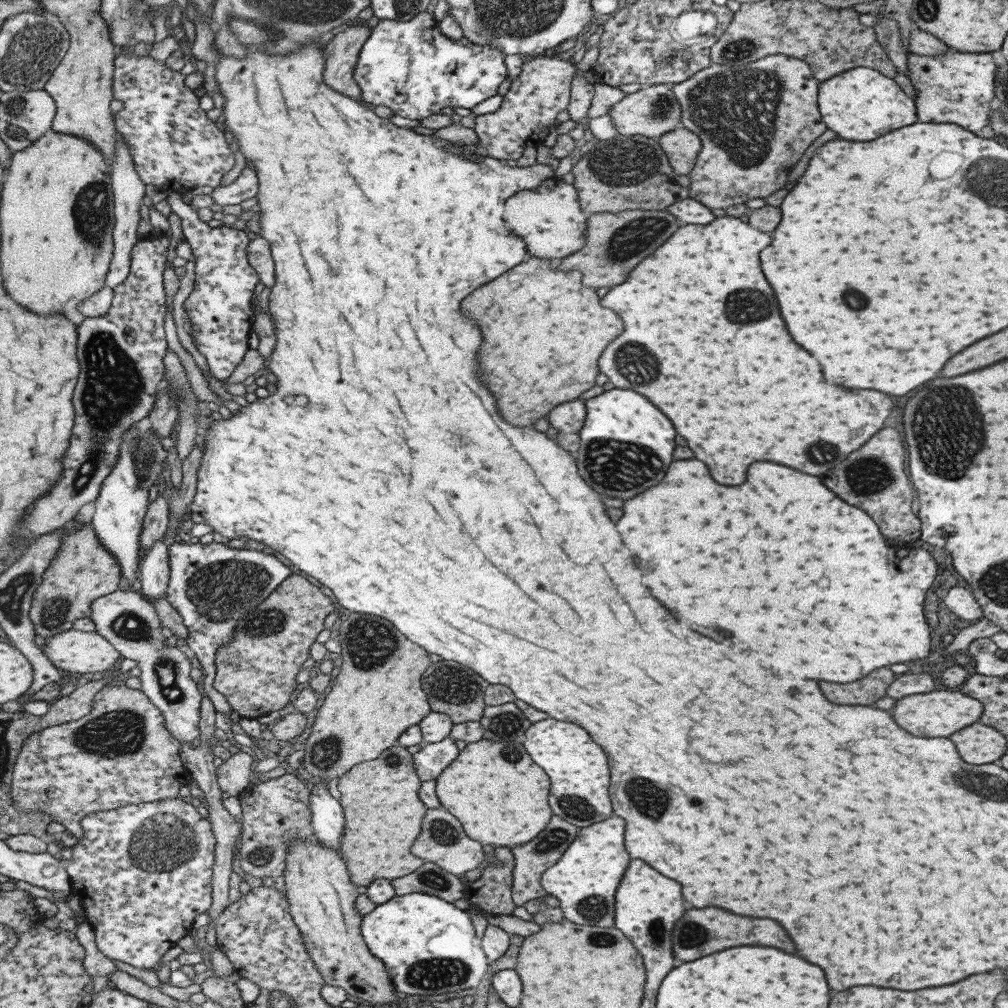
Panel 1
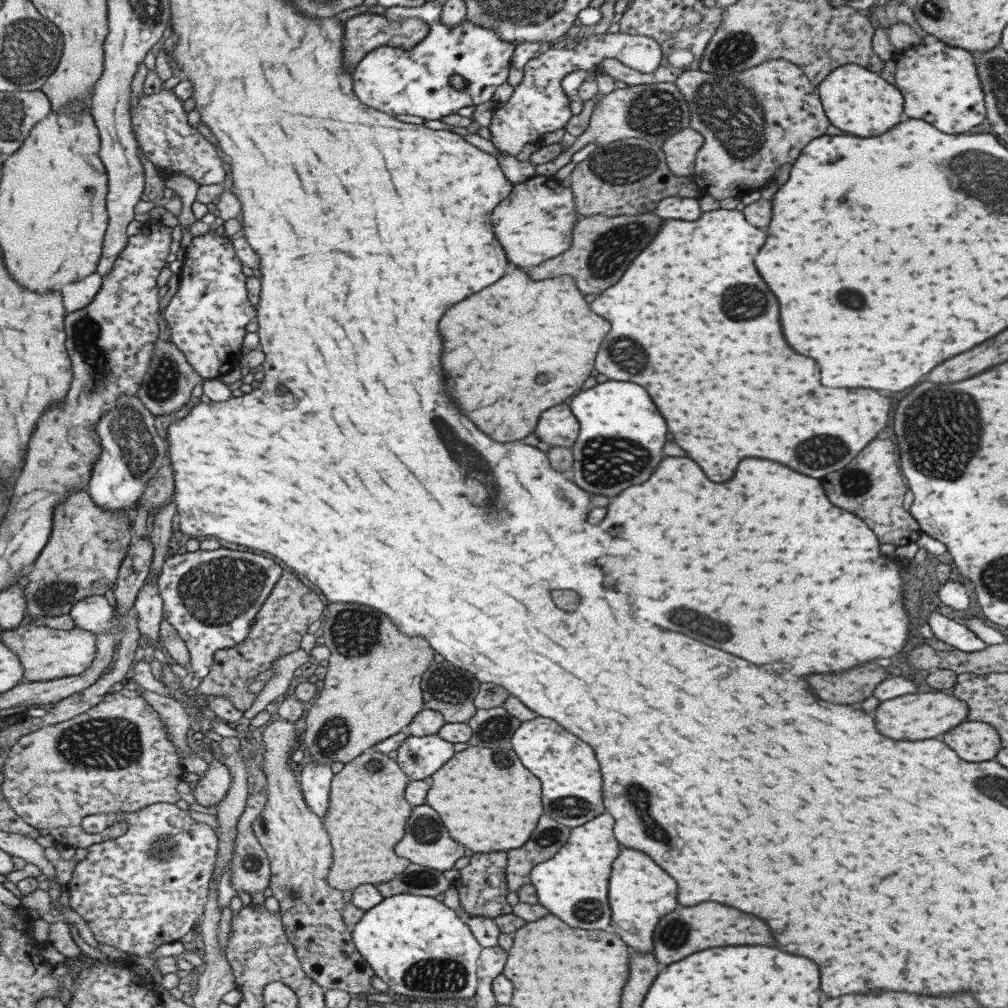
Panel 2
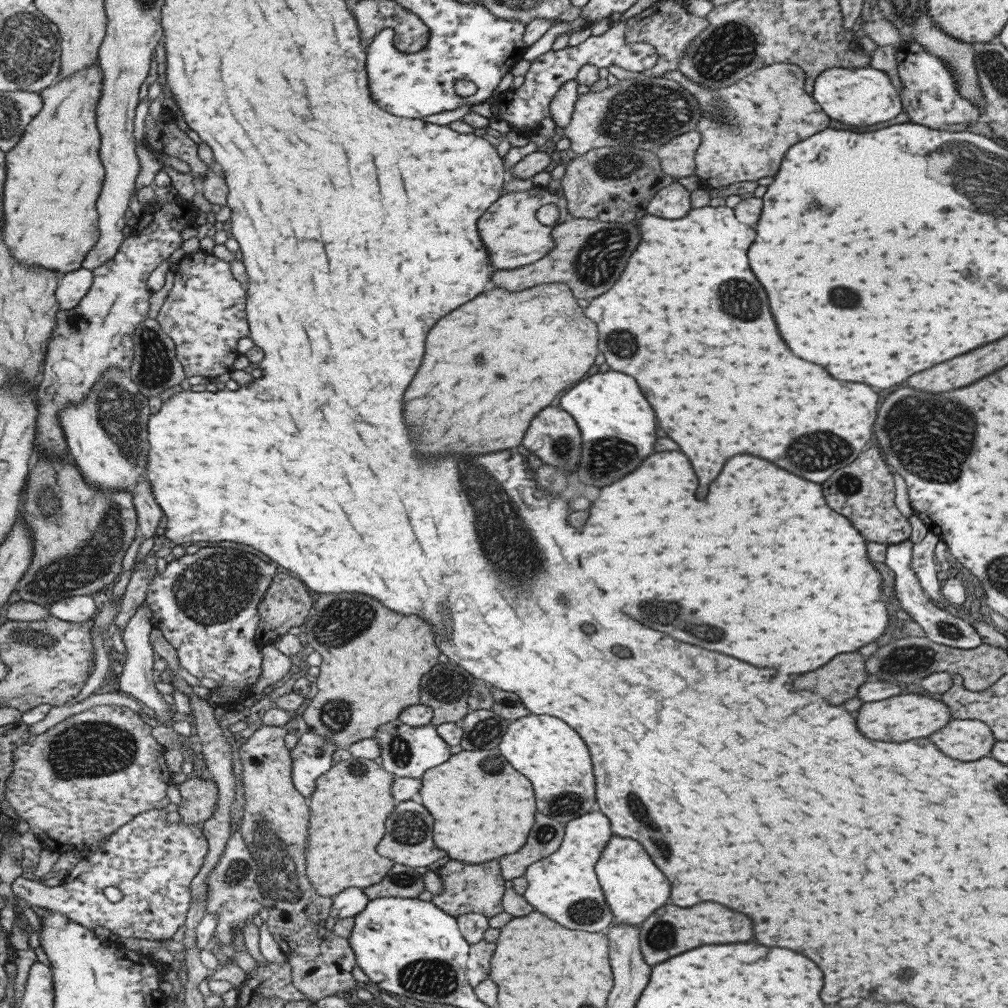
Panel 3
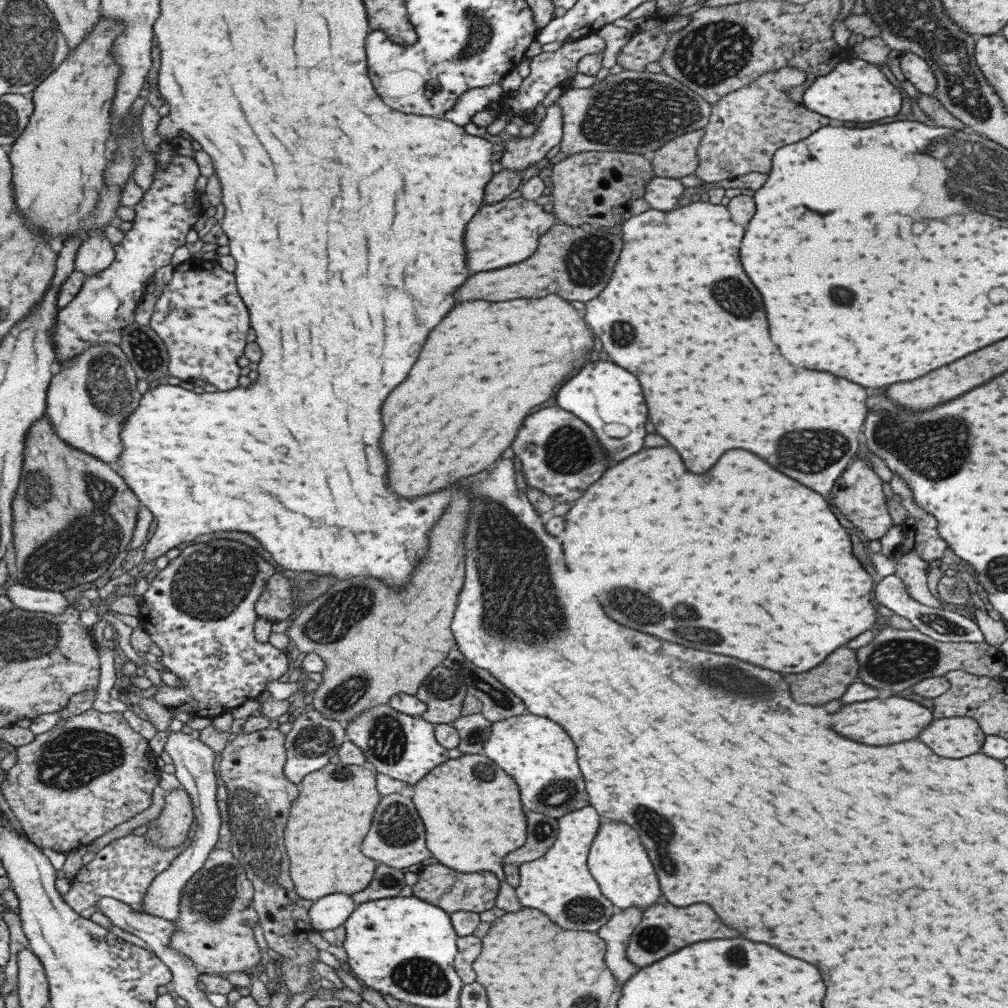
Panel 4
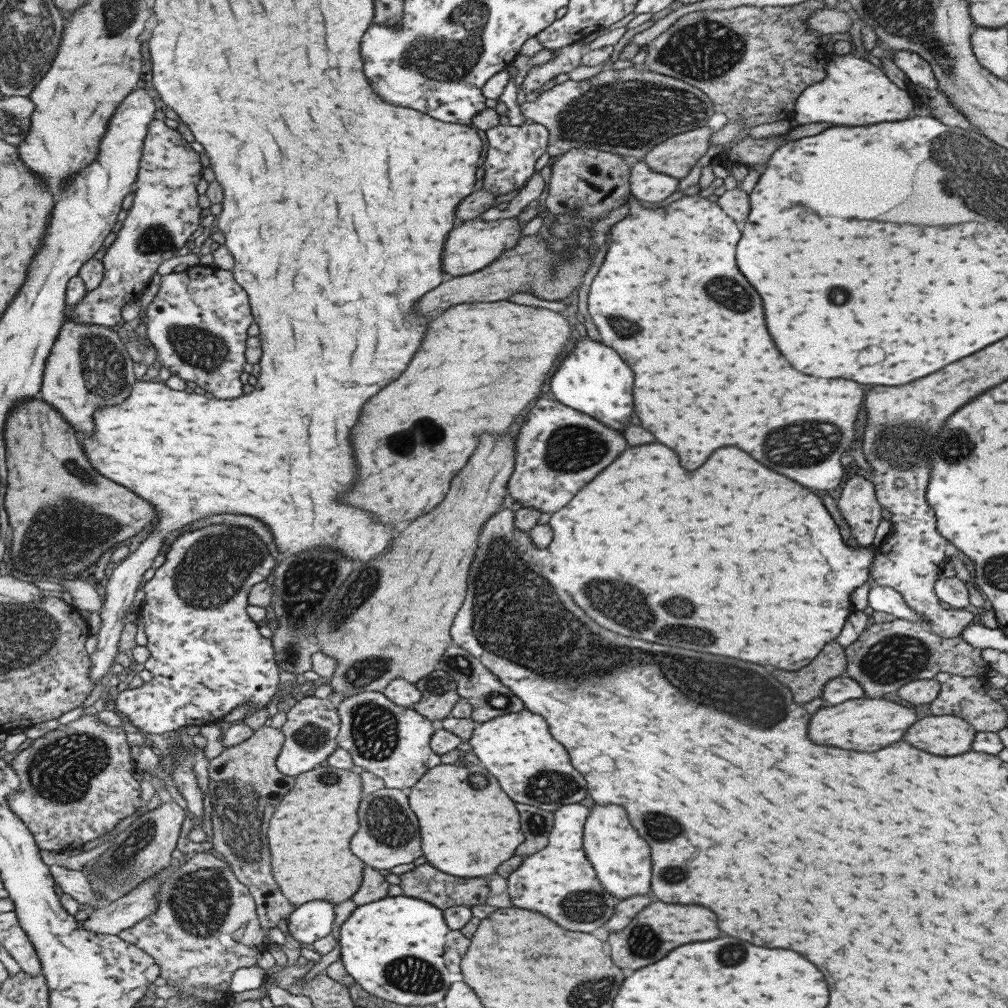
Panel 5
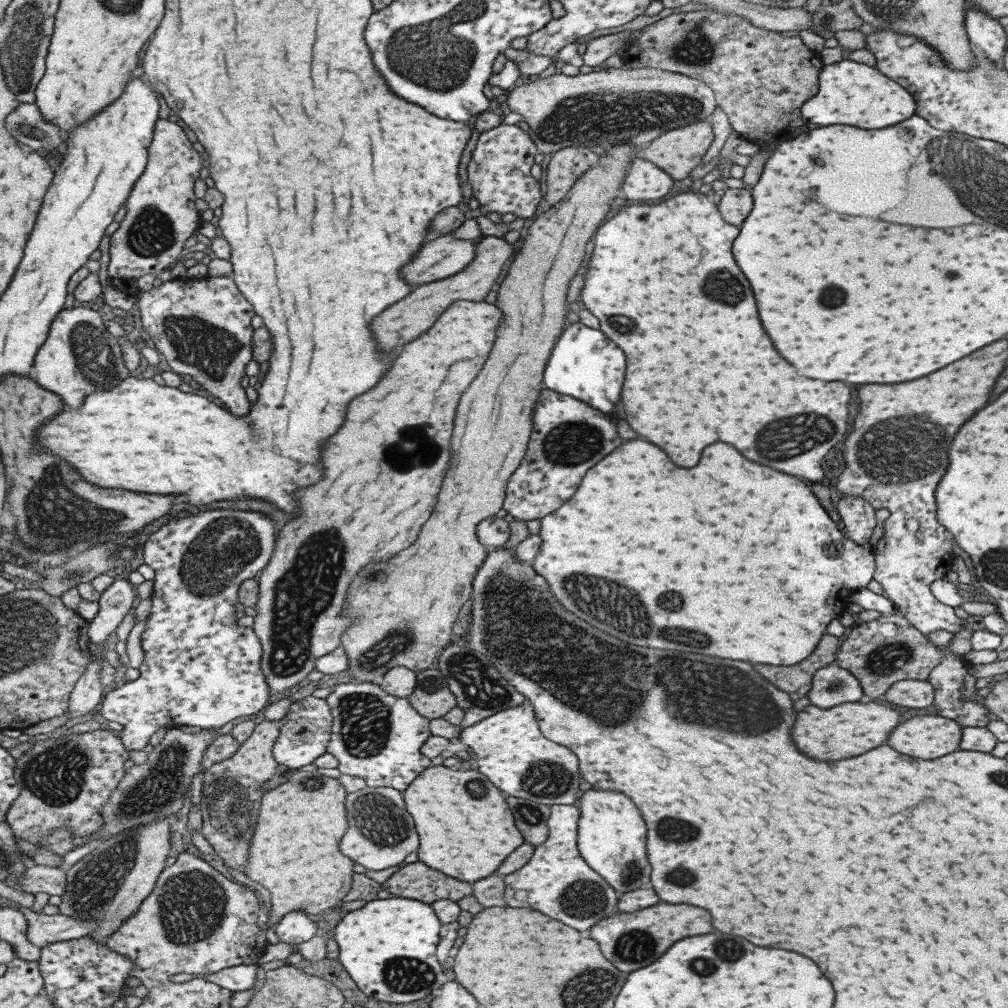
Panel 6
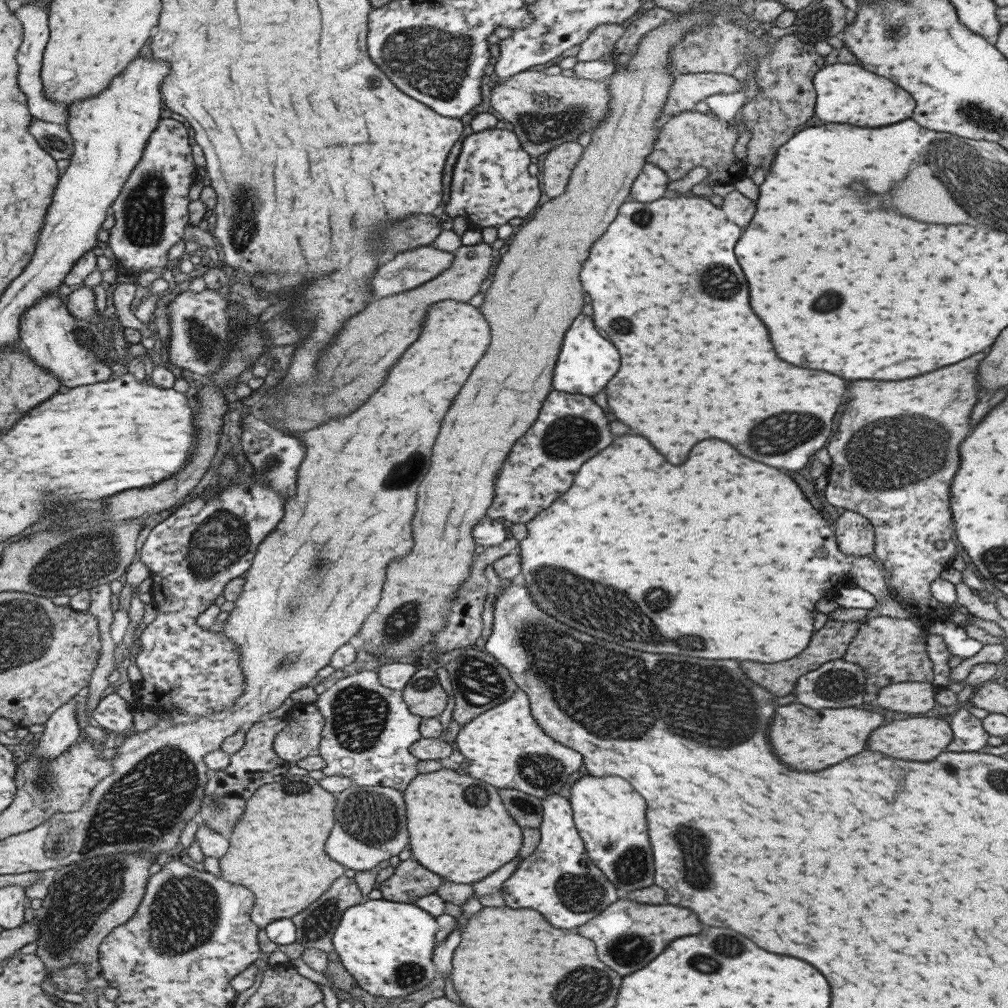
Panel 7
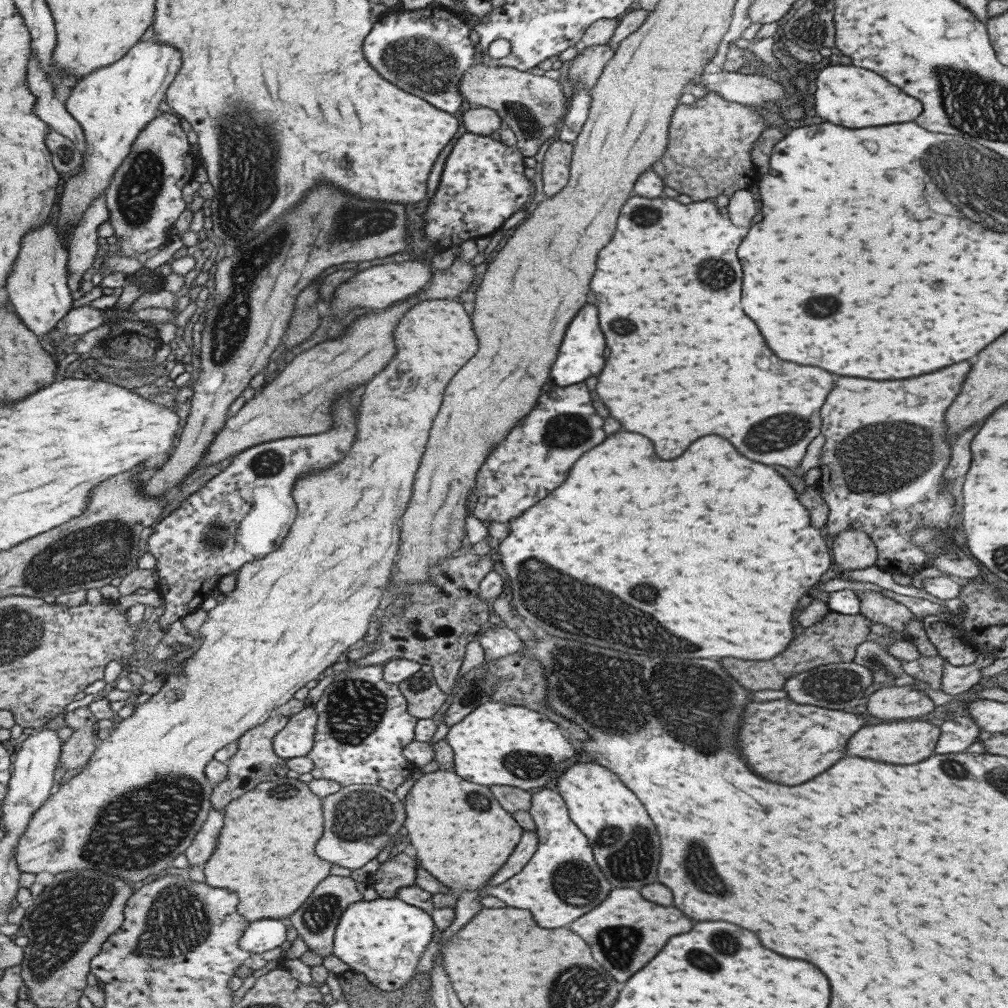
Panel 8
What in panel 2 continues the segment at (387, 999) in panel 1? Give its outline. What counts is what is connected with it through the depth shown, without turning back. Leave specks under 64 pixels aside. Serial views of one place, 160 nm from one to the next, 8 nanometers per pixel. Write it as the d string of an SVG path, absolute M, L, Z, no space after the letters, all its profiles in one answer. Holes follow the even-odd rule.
M278 720L275 722L267 723L263 726L264 730L261 731L260 741L262 742L262 750L259 753L261 762L262 772L265 777L265 786L264 786L264 803L263 808L260 810L259 816L255 821L252 822L251 832L252 835L257 839L257 842L261 845L263 849L264 855L267 856L267 861L269 861L269 884L266 886L271 890L271 896L275 898L278 902L278 912L280 912L281 924L283 925L284 930L287 933L288 941L295 946L295 956L299 961L301 970L306 974L306 977L309 980L312 980L315 984L318 984L324 990L343 990L348 992L349 994L371 994L377 992L377 990L373 989L371 985L369 985L369 979L373 978L373 970L371 967L364 962L364 958L356 951L354 947L350 930L343 924L341 920L342 910L345 907L345 903L343 903L343 894L341 890L337 890L336 888L331 888L326 883L326 876L329 866L331 866L331 845L328 841L328 836L326 830L324 829L323 823L321 819L309 810L309 807L305 804L305 801L302 799L302 794L299 788L297 788L297 782L295 782L295 776L293 775L293 771L289 771L289 755L291 750L293 749L293 744L295 742L295 728L293 723Z

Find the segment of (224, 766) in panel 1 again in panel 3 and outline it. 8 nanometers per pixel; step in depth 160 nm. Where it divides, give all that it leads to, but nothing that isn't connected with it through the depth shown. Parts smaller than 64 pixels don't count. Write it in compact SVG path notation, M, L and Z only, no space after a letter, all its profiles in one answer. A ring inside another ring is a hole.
M193 777L179 783L181 801L177 805L178 824L193 824L207 820L215 810L217 787L211 778Z

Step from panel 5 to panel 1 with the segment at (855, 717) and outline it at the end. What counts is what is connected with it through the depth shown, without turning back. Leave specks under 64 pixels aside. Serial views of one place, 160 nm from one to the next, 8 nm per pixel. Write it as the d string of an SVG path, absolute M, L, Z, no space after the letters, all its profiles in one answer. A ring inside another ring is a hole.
M945 688L927 694L911 694L899 698L891 710L891 718L899 728L903 728L909 734L915 734L919 738L935 738L948 737L956 730L975 724L981 713L982 704L978 700L959 691L952 692Z

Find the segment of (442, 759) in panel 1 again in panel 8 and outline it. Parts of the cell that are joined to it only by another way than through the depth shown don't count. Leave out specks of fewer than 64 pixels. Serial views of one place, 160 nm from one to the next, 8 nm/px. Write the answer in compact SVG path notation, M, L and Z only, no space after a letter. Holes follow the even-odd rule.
M376 665L355 667L347 671L335 672L333 680L325 686L312 709L317 715L313 744L306 754L313 766L309 774L314 779L334 780L339 786L377 785L393 792L407 779L416 766L403 758L403 747L414 740L417 719L406 711L406 700L398 689L398 684L385 682L382 668Z

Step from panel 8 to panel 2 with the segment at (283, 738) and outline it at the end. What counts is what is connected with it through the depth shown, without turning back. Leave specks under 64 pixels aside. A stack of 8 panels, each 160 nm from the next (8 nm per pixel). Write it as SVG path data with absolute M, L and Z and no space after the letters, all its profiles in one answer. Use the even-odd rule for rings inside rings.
M309 758L302 761L302 770L299 774L299 786L301 786L302 799L309 810L321 820L328 807L328 794L332 776L329 765L319 764Z

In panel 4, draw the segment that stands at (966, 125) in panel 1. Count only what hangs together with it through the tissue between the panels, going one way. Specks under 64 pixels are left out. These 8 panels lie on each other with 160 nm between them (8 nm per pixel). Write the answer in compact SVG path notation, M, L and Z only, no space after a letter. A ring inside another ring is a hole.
M911 52L900 54L899 68L906 80L923 95L929 95L935 90L936 82L932 70L927 63Z

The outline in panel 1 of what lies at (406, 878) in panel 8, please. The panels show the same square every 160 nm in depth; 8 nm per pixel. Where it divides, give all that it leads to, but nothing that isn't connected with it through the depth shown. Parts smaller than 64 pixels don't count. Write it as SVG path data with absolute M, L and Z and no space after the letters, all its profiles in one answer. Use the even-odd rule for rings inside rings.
M507 846L495 847L485 860L479 878L465 884L464 898L486 916L511 915L515 908L511 894L512 852Z

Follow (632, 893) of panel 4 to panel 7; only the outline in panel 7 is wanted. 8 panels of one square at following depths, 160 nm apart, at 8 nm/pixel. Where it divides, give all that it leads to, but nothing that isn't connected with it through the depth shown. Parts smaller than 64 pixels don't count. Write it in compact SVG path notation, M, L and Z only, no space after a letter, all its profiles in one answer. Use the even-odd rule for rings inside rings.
M587 773L571 783L568 790L568 803L572 810L572 821L577 834L583 841L587 858L605 875L615 887L618 898L627 896L628 892L645 888L653 884L653 860L651 846L647 838L647 822L645 822L645 802L643 798L621 777L603 775L596 777Z

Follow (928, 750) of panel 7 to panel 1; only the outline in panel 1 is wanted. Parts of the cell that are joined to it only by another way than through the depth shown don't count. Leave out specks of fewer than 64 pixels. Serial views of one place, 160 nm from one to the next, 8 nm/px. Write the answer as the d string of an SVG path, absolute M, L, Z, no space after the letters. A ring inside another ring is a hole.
M978 722L956 730L948 739L955 744L961 760L967 764L996 763L1006 752L1005 737L998 730Z

